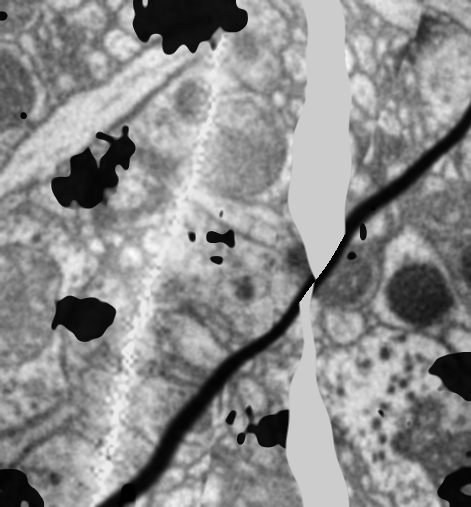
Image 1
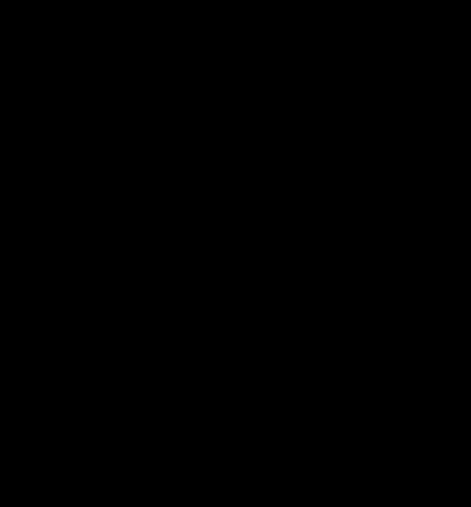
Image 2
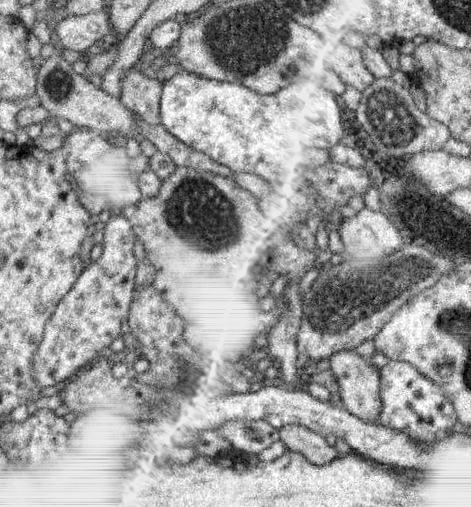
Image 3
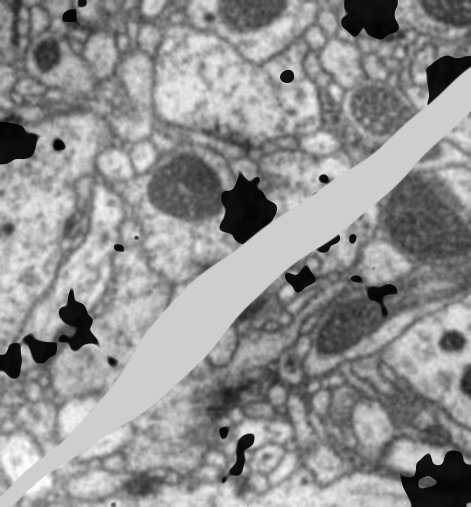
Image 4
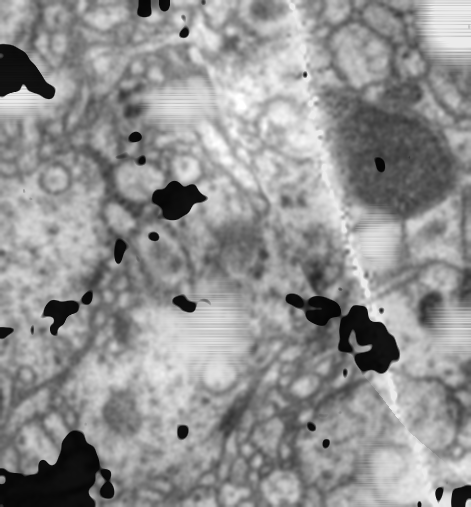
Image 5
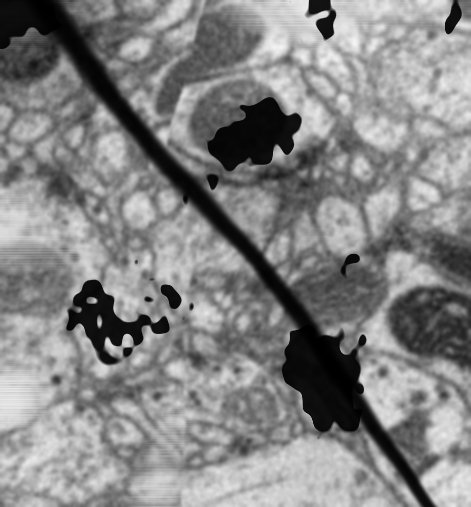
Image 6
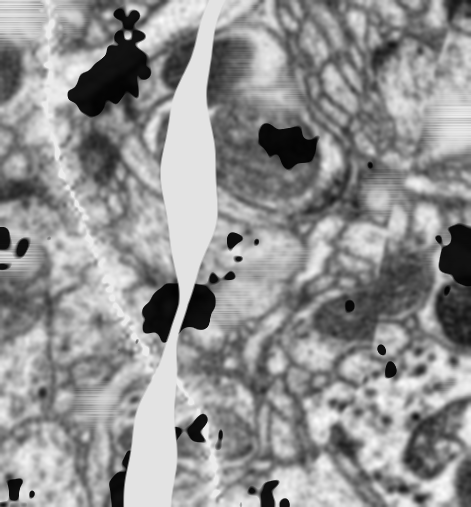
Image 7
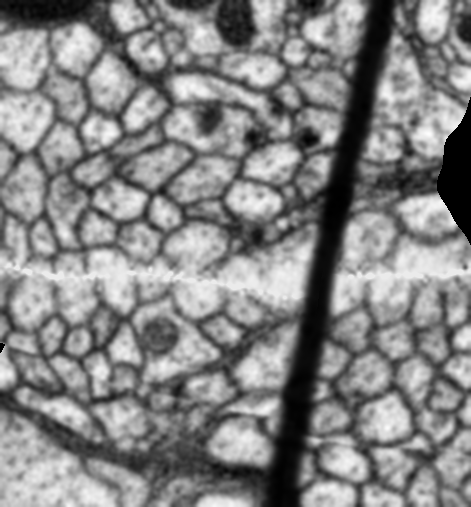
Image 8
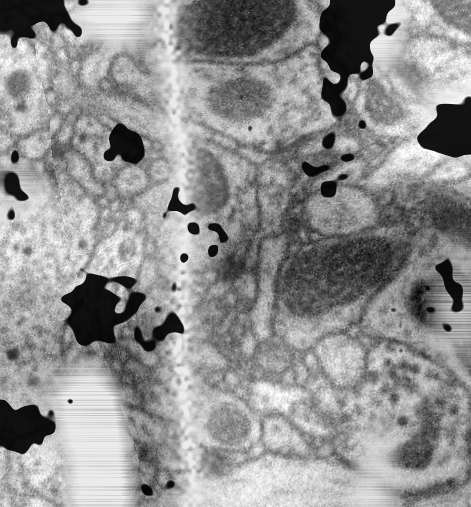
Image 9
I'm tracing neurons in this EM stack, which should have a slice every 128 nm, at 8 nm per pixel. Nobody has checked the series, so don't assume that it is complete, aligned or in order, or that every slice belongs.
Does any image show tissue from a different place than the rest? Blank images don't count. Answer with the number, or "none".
8

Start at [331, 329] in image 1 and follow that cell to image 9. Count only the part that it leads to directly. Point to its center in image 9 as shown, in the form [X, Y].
[343, 357]

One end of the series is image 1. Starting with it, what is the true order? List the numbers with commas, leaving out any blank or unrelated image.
1, 7, 6, 9, 3, 4, 5

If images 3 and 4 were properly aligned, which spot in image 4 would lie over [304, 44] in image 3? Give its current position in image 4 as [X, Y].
[293, 18]

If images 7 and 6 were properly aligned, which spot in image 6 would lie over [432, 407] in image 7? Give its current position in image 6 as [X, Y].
[394, 418]

